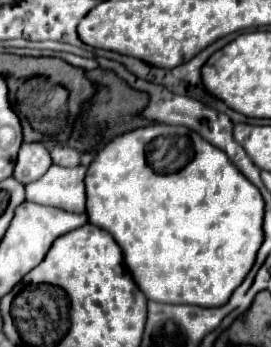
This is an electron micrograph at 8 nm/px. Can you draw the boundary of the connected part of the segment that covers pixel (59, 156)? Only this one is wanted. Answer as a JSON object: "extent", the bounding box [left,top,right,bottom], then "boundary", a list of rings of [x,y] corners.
{"extent":[50,146,80,168],"boundary":[[[54,146],[50,150],[50,156],[52,156],[52,162],[56,166],[64,166],[64,168],[72,168],[72,166],[78,166],[80,164],[80,152],[70,148],[70,146]]]}

